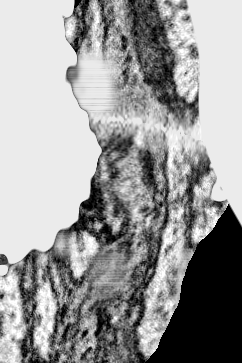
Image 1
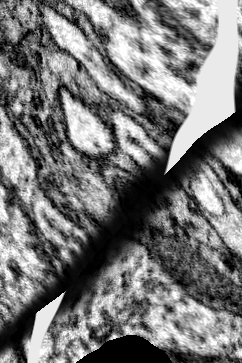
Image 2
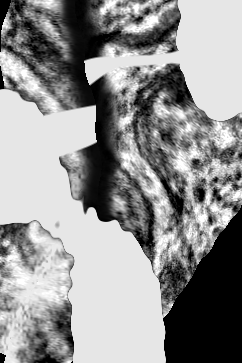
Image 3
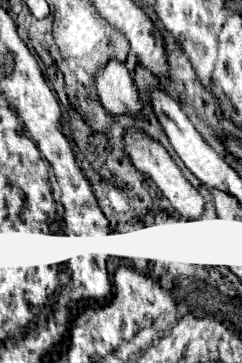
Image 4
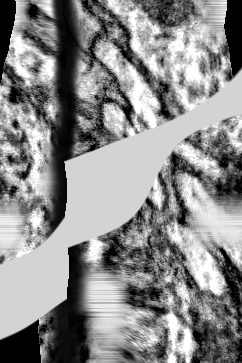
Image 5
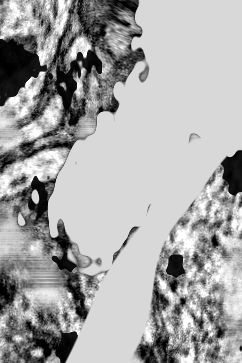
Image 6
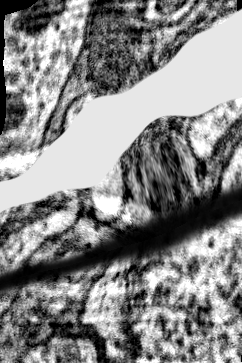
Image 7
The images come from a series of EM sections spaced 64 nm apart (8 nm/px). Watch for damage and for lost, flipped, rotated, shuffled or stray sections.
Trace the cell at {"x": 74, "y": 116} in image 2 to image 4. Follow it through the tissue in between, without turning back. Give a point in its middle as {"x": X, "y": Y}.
{"x": 116, "y": 89}

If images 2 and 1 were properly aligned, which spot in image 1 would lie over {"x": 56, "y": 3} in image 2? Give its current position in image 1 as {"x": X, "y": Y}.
{"x": 32, "y": 318}

